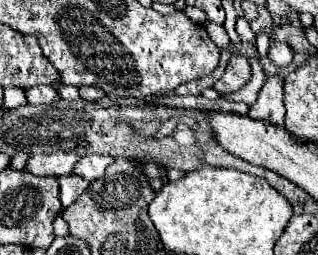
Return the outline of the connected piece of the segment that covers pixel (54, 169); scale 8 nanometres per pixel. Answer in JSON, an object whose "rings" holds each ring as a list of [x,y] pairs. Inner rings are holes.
{"rings":[[[57,152],[57,154],[33,154],[27,164],[25,170],[35,174],[35,176],[67,176],[73,166],[79,162],[79,156],[75,156],[73,152]]]}

